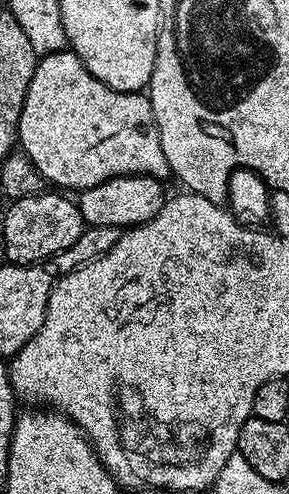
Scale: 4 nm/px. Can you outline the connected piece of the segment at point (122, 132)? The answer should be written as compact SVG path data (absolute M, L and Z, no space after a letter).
M72 50L52 52L38 59L19 118L17 144L42 179L61 190L84 190L99 186L99 182L107 182L116 176L153 176L162 182L168 181L171 176L149 110L148 95L111 90L111 86L99 82L89 73L87 66L83 66Z

